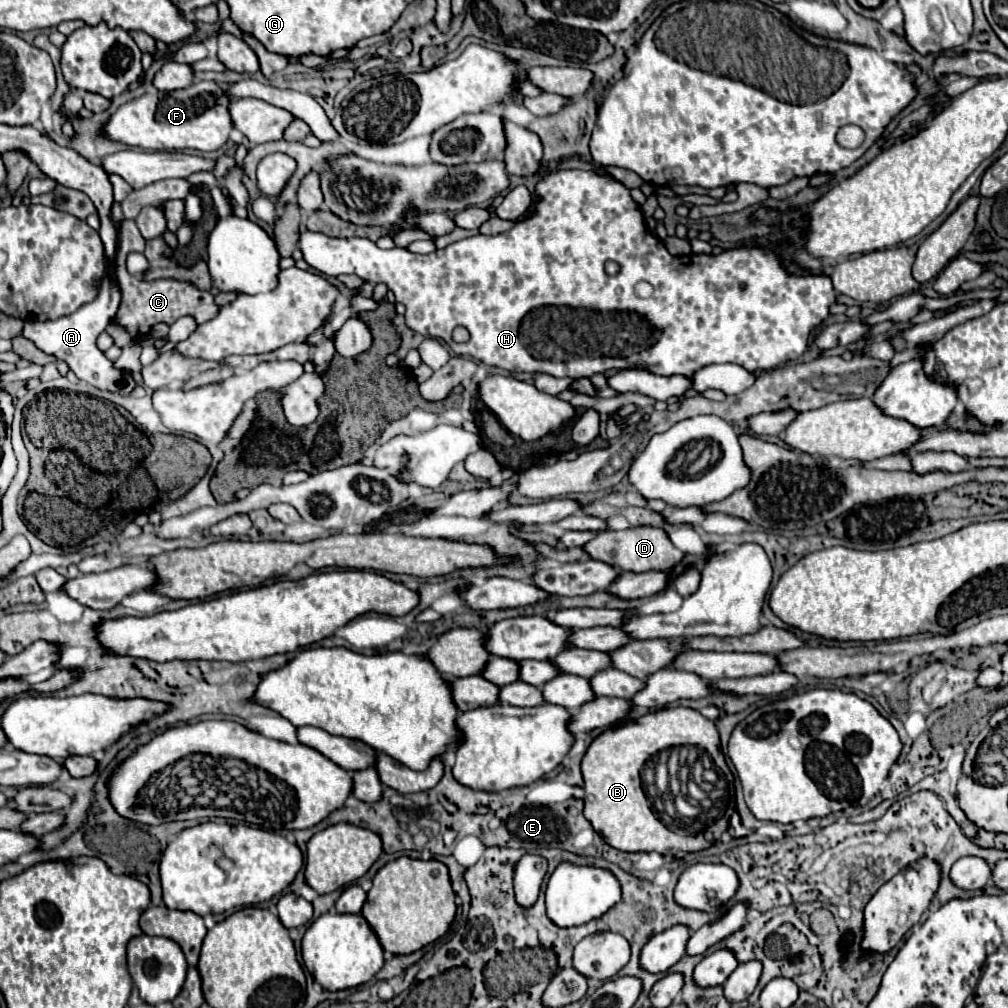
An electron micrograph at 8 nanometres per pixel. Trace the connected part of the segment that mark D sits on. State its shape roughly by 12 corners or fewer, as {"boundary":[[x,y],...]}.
{"boundary":[[664,529],[600,531],[592,559],[634,573],[668,571],[684,557]]}

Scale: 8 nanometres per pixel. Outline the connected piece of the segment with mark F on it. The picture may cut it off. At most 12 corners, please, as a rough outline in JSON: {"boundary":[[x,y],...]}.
{"boundary":[[218,81],[144,93],[110,139],[152,151],[216,151],[234,129]]}

